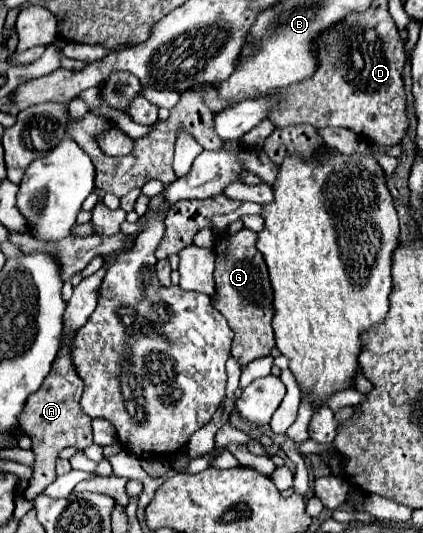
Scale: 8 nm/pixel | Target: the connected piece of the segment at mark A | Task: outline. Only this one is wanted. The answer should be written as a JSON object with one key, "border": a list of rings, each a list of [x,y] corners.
{"border":[[[64,347],[58,353],[58,359],[52,365],[52,371],[46,375],[40,391],[36,391],[32,397],[28,397],[28,403],[20,415],[20,427],[32,439],[32,451],[36,453],[34,473],[24,491],[26,501],[36,499],[56,479],[54,463],[56,463],[60,449],[64,449],[64,447],[86,449],[88,445],[92,445],[90,417],[84,415],[84,411],[80,407],[80,395],[82,395],[84,383],[76,375],[70,351],[72,351],[72,347]]]}

